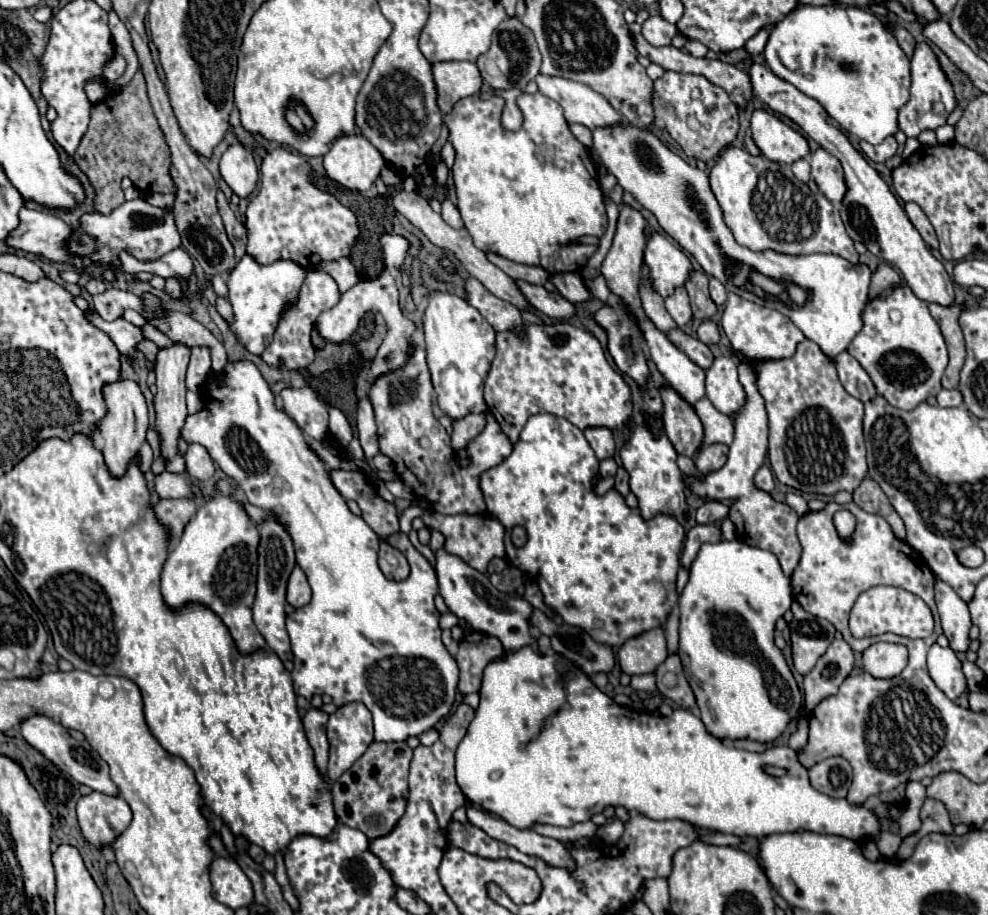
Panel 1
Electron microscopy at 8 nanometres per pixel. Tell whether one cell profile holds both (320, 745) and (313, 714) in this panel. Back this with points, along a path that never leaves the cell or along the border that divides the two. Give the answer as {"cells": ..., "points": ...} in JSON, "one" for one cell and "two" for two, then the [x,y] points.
{"cells":"one","points":[[316,730]]}

